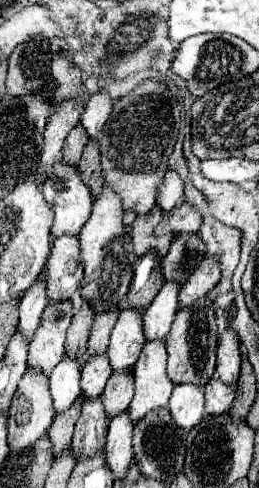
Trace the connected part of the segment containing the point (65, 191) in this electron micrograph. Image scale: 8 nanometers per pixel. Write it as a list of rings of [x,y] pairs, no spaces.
[[[56,163],[42,185],[42,193],[54,211],[52,237],[76,237],[92,211],[92,197],[86,193],[86,185],[78,181],[78,169],[66,169],[66,165]]]

